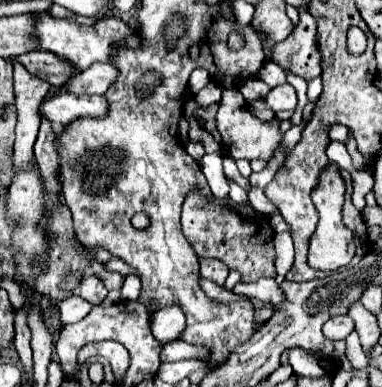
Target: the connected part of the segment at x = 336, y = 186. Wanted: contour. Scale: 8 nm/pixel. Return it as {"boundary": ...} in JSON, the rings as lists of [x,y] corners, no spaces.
{"boundary":[[[331,164],[331,168],[327,168],[327,172],[323,176],[319,176],[319,184],[313,190],[315,196],[311,194],[311,198],[317,206],[317,212],[319,212],[317,230],[315,230],[315,236],[309,242],[309,264],[313,268],[335,272],[335,270],[347,266],[355,256],[353,232],[349,228],[345,228],[345,224],[341,222],[341,208],[344,204],[345,190],[345,182],[339,176],[337,166]]]}

